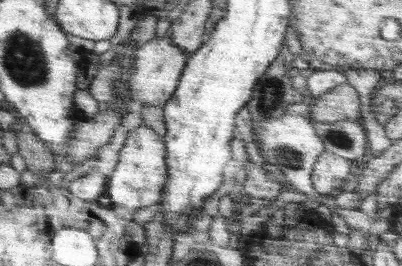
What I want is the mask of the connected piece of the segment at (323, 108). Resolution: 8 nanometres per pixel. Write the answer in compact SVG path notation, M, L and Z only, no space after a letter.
M345 82L327 94L319 95L310 106L310 116L318 123L332 123L341 119L361 120L360 103L360 93Z

